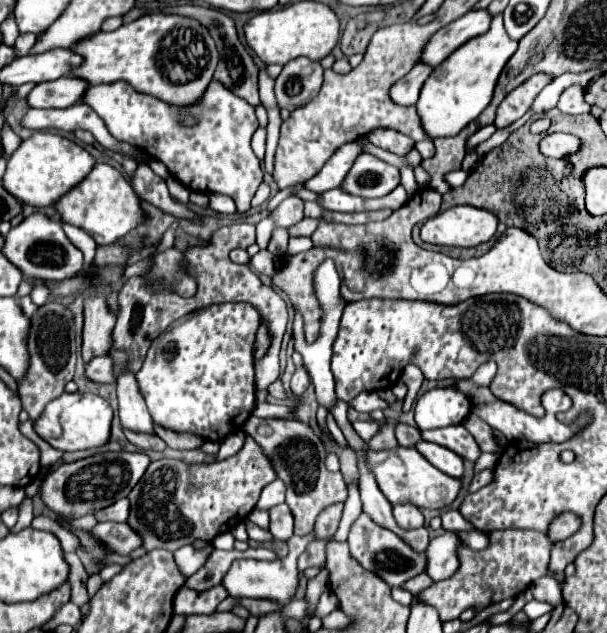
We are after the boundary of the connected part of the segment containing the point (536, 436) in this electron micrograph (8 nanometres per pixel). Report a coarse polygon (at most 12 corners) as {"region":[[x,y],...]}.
{"region":[[507,402],[473,404],[471,412],[508,442],[562,443],[575,436],[555,416],[535,418]]}

